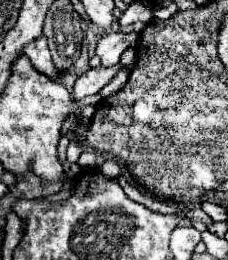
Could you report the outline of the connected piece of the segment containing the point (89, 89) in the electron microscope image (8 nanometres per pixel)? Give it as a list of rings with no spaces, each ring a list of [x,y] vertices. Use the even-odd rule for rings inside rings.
[[[114,65],[114,67],[94,67],[94,69],[88,69],[84,75],[80,75],[74,83],[74,89],[72,89],[72,97],[76,101],[88,97],[88,95],[96,95],[120,69],[122,65]]]

